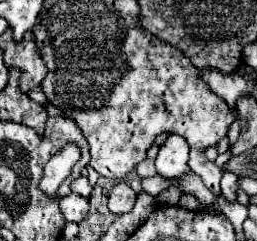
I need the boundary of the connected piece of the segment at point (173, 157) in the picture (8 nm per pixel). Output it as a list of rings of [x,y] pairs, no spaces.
[[[170,134],[156,156],[158,174],[168,180],[176,180],[188,174],[188,152],[190,146],[184,142],[184,138]]]

